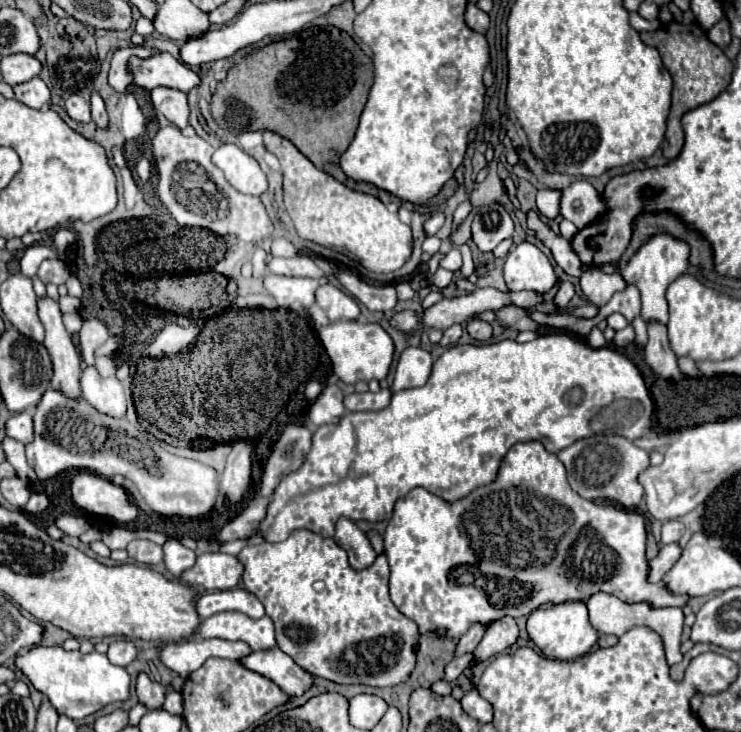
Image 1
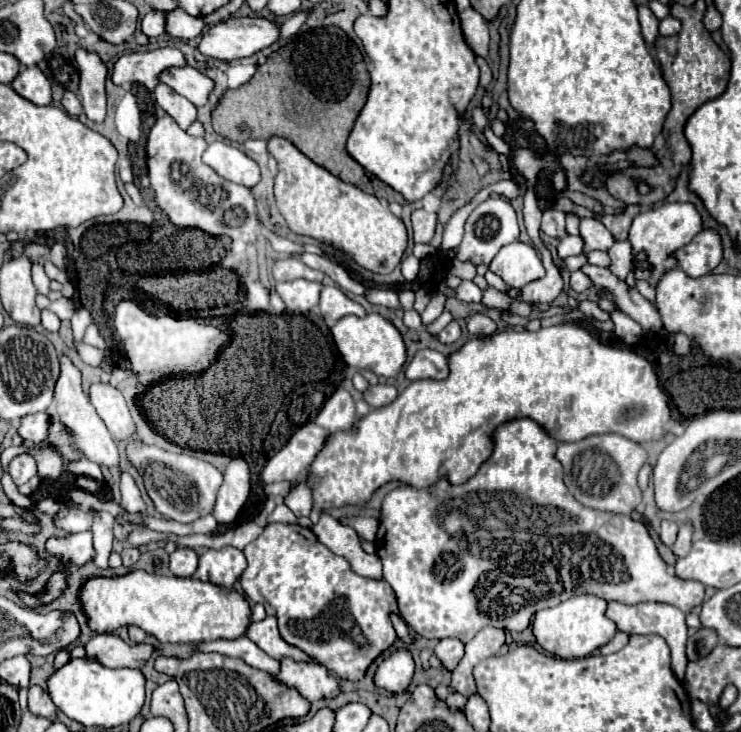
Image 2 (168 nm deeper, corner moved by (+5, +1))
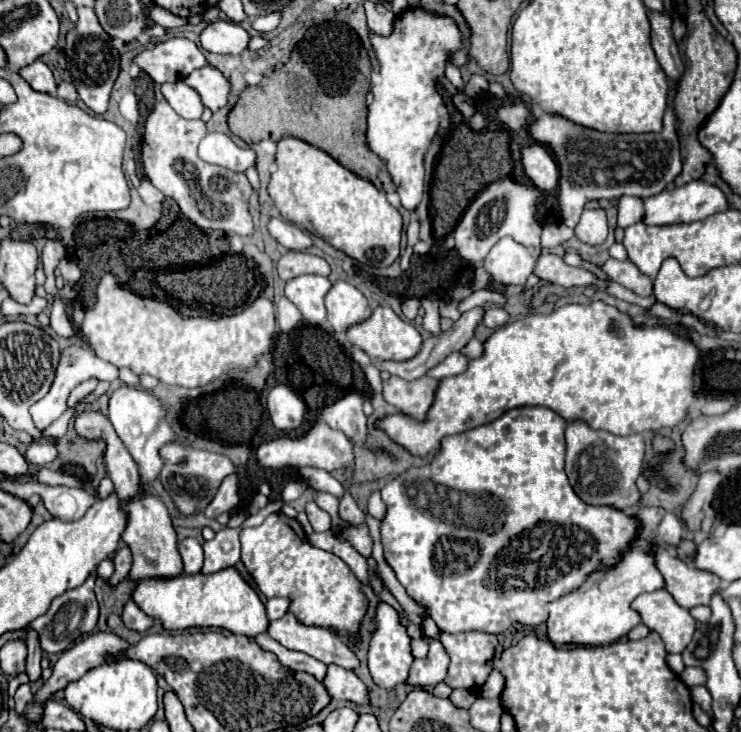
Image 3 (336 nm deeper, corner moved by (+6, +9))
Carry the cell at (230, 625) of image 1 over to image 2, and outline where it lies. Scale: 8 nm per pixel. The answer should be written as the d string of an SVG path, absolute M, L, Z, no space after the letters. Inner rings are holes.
M267 616L261 622L251 622L247 632L245 632L245 636L251 638L271 658L279 660L279 658L289 656L293 660L309 660L305 652L301 652L299 648L293 648L293 646L289 646L287 642L281 640L279 630L277 630L277 620L273 616Z

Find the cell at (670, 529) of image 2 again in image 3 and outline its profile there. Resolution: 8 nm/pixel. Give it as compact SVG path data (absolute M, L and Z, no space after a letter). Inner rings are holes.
M652 506L632 508L628 514L638 518L638 534L632 540L630 548L620 554L620 562L610 568L596 570L588 574L584 584L548 604L548 638L552 644L584 644L584 646L604 646L624 638L636 624L640 624L640 614L630 608L632 600L638 594L654 592L664 588L664 578L656 568L654 544L678 546L682 542L682 524L680 520L664 510Z

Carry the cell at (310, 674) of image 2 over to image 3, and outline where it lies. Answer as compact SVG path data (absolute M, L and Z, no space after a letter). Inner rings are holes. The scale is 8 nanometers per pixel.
M330 664L324 686L330 692L330 696L336 698L336 700L350 700L350 702L356 702L356 704L370 704L370 692L368 692L366 684L352 670Z

